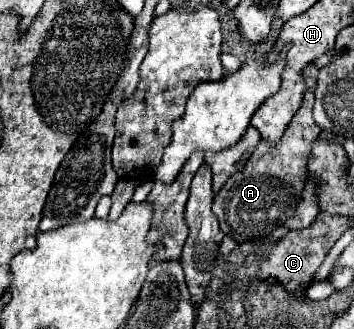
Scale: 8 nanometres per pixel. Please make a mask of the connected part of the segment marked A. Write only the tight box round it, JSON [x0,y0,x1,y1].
[213,64,321,244]

